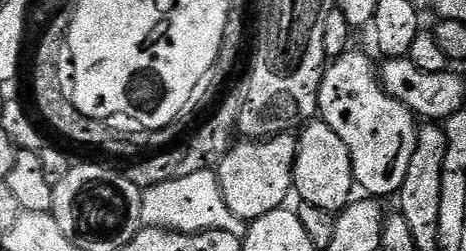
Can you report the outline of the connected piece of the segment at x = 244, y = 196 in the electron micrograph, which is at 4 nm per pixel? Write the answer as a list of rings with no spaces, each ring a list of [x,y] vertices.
[[[281,133],[264,141],[241,139],[216,167],[223,199],[235,216],[246,223],[258,221],[263,215],[282,208],[293,189],[293,164],[297,158],[297,137]]]

